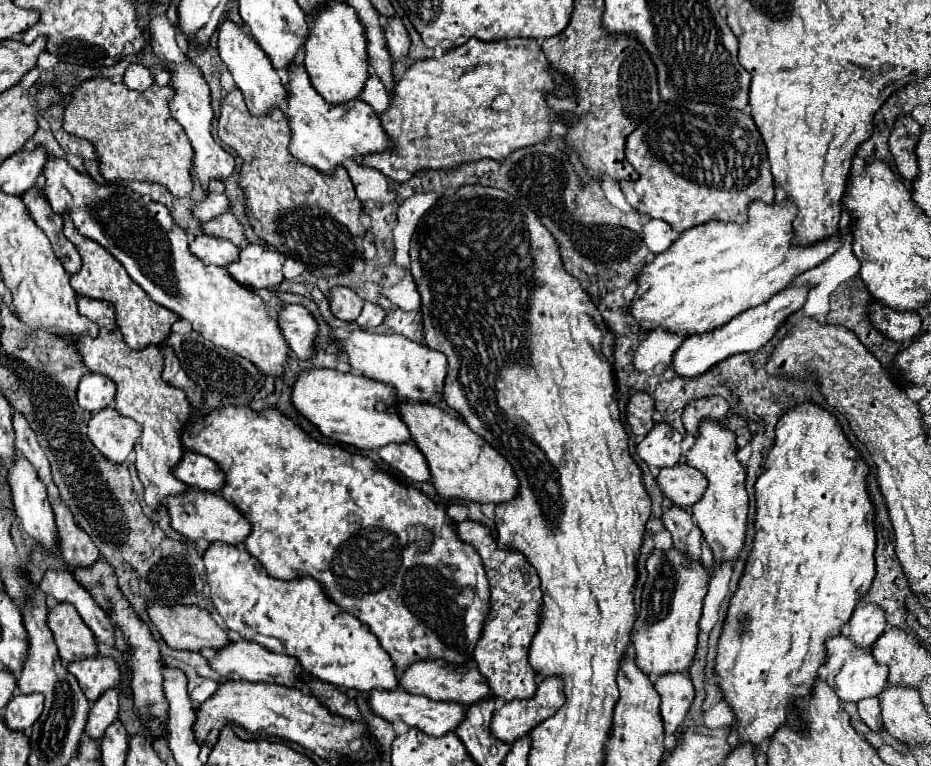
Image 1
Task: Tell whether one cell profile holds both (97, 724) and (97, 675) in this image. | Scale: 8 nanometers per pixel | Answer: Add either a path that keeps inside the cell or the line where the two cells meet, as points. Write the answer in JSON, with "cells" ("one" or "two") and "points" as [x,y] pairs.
{"cells":"two","points":[[91,702],[97,701],[102,695],[104,695],[106,691],[120,690]]}

